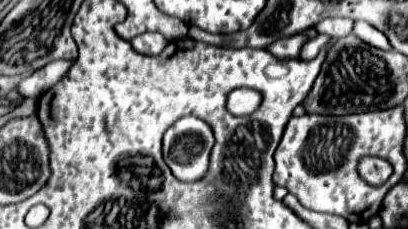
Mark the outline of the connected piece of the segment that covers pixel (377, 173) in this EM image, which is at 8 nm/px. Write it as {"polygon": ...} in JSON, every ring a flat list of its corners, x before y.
{"polygon":[[364,157,360,161,360,175,366,182,374,186,380,186,392,174,392,166,384,159,378,157]]}

